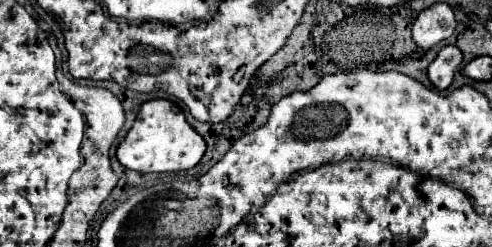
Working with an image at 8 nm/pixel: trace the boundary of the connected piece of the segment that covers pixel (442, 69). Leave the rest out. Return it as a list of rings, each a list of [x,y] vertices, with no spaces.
[[[443,46],[441,52],[437,54],[437,58],[427,68],[431,84],[439,90],[445,90],[451,84],[453,72],[461,64],[461,60],[463,60],[463,56],[457,46]]]

